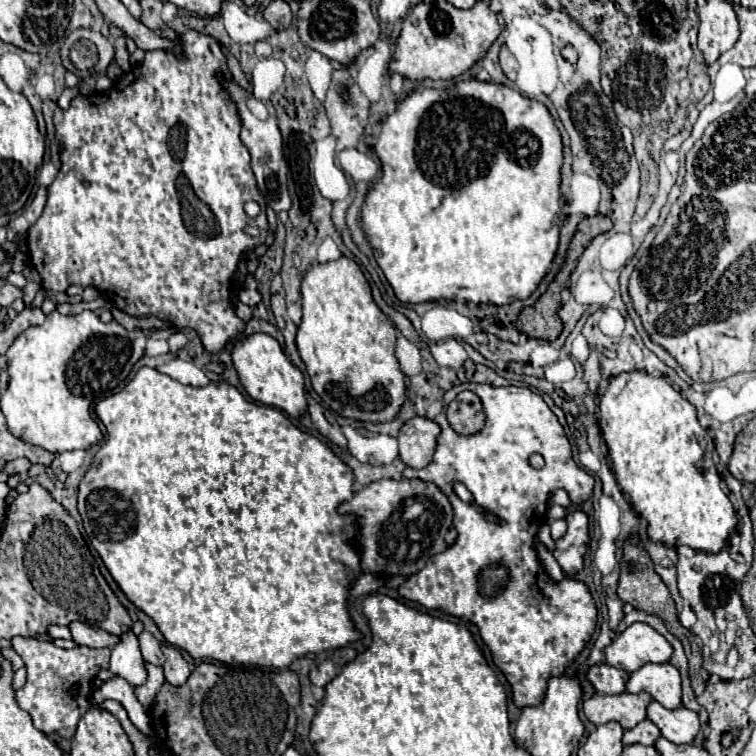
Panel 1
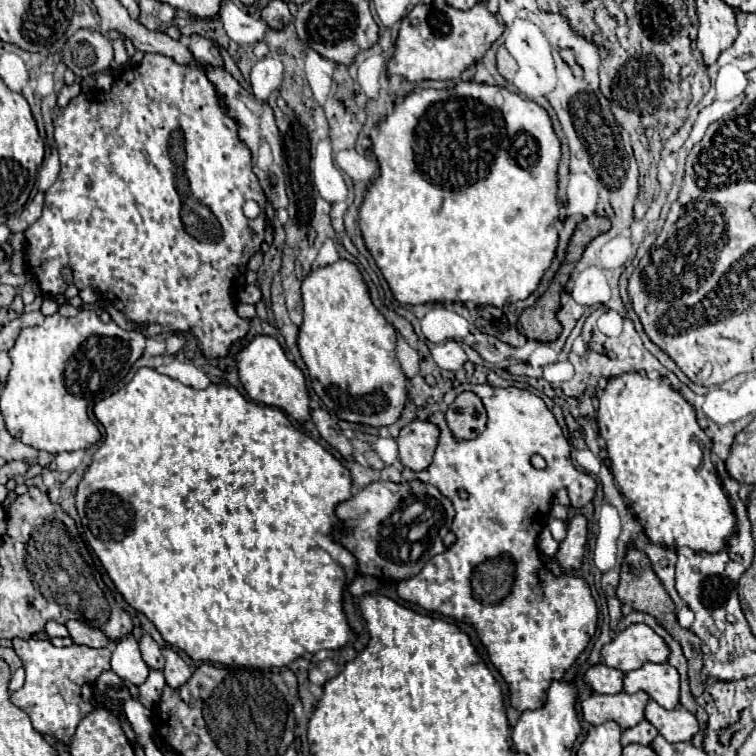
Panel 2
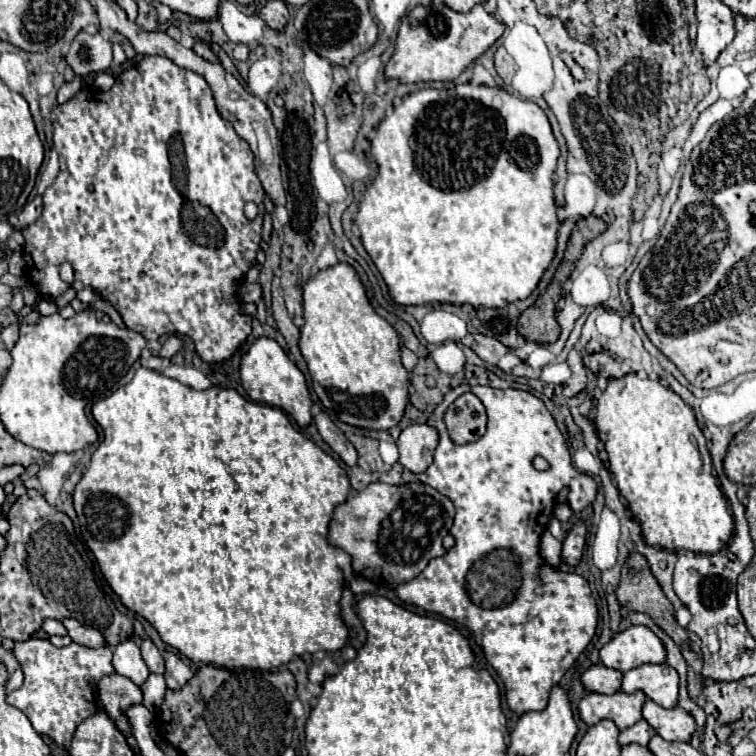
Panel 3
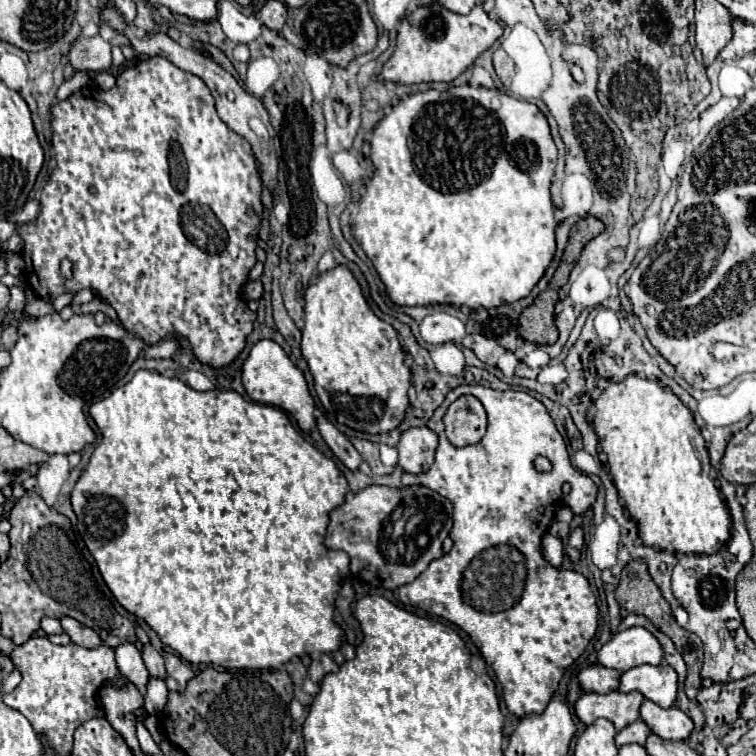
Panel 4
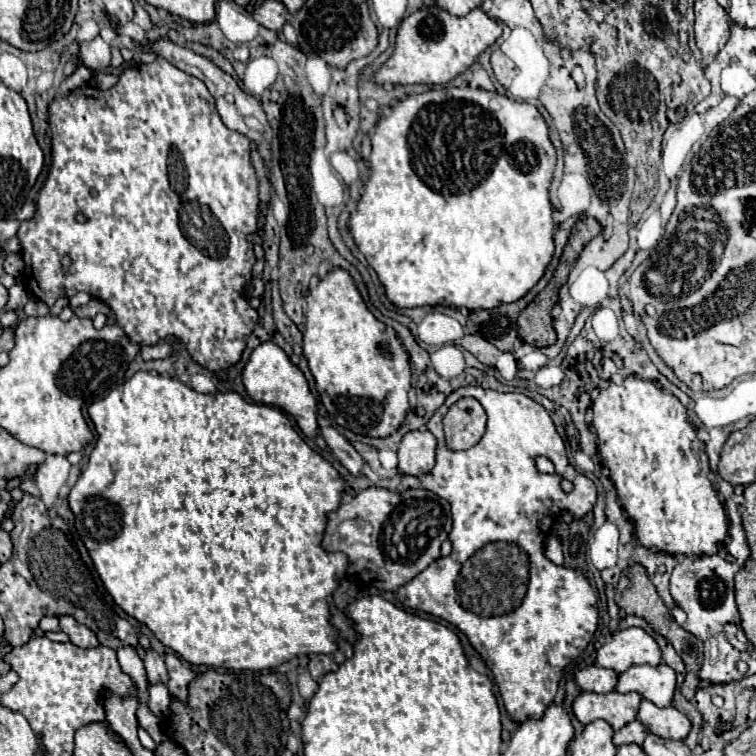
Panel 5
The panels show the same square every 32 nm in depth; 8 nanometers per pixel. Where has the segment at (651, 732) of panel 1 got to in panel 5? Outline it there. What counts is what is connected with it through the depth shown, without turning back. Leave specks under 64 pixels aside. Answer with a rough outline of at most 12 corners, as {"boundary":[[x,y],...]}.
{"boundary":[[634,720],[614,732],[614,746],[642,744],[648,730]]}

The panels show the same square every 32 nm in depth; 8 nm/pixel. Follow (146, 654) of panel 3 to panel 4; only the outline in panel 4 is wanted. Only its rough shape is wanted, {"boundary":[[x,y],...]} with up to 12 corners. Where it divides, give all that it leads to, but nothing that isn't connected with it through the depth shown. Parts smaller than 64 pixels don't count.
{"boundary":[[148,644],[142,650],[150,678],[166,680],[164,658]]}

